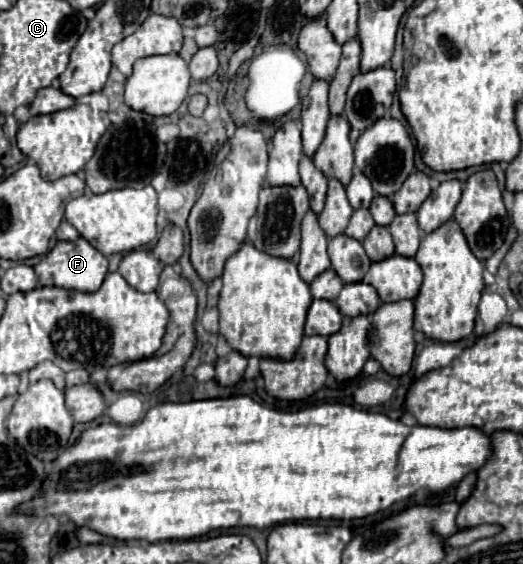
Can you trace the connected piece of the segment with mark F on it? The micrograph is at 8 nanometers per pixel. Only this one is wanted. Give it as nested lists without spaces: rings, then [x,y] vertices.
[[[80,237],[74,243],[58,241],[54,245],[54,249],[34,269],[36,269],[36,275],[38,275],[38,283],[42,287],[50,285],[50,277],[52,277],[52,283],[56,287],[74,289],[74,291],[82,291],[82,293],[92,293],[102,285],[102,281],[108,273],[108,259],[98,249],[94,249],[86,239]]]

